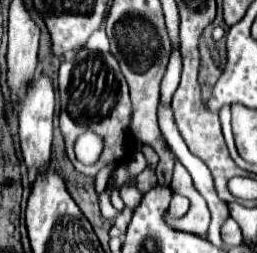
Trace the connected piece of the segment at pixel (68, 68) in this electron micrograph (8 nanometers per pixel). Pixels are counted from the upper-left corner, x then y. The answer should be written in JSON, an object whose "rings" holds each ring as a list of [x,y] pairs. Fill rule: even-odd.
{"rings":[[[80,49],[70,61],[62,61],[60,71],[58,71],[58,83],[60,83],[60,103],[62,103],[62,113],[59,114],[59,128],[64,135],[66,141],[66,151],[68,151],[68,159],[72,161],[72,165],[88,175],[88,177],[96,177],[98,171],[106,165],[112,167],[110,173],[110,201],[114,205],[114,209],[122,211],[122,199],[120,199],[120,191],[116,187],[112,187],[114,181],[114,173],[118,169],[118,165],[130,157],[132,147],[134,147],[134,139],[132,139],[132,129],[130,129],[130,121],[132,121],[132,103],[130,103],[130,91],[128,91],[128,83],[120,71],[120,65],[116,63],[116,59],[112,59],[110,53],[98,53],[98,51],[88,51],[88,49]],[[86,129],[98,133],[104,139],[104,153],[98,159],[96,165],[82,165],[76,155],[74,155],[74,143],[78,139],[78,135],[82,135]]]}

